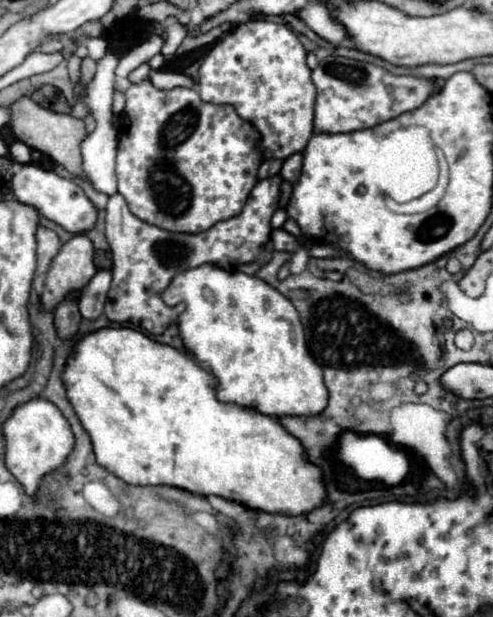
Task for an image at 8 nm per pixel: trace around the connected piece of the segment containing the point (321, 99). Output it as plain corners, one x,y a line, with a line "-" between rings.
327,56
313,70
313,82
317,86
315,100
315,132
339,134
373,128
385,120
397,118
403,112
419,108
435,88
441,88
443,80
427,80
415,76
393,76
387,70
349,58

